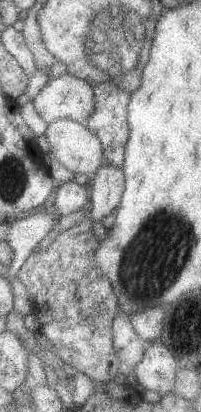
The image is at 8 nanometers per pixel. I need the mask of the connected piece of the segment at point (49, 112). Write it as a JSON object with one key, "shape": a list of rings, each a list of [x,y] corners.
{"shape":[[[73,74],[50,78],[33,101],[39,115],[47,122],[72,119],[87,123],[97,113],[95,86]]]}

